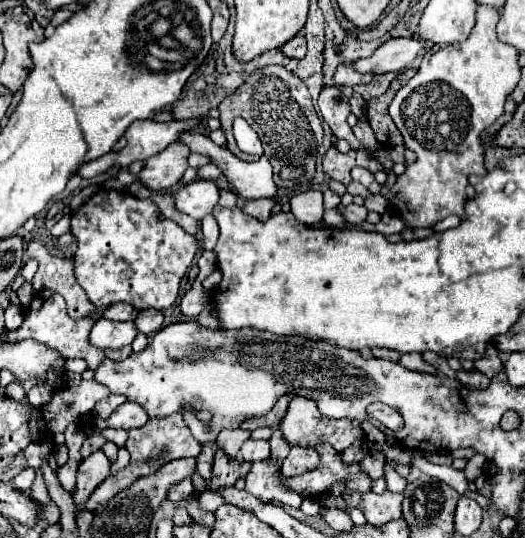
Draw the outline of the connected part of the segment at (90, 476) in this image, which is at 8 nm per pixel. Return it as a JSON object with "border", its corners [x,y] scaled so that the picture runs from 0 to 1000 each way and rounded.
{"border":[[[181,838],[170,849],[162,849],[147,875],[147,913],[143,913],[143,935],[158,939],[173,916],[211,883],[211,857],[200,849],[196,838]]]}

